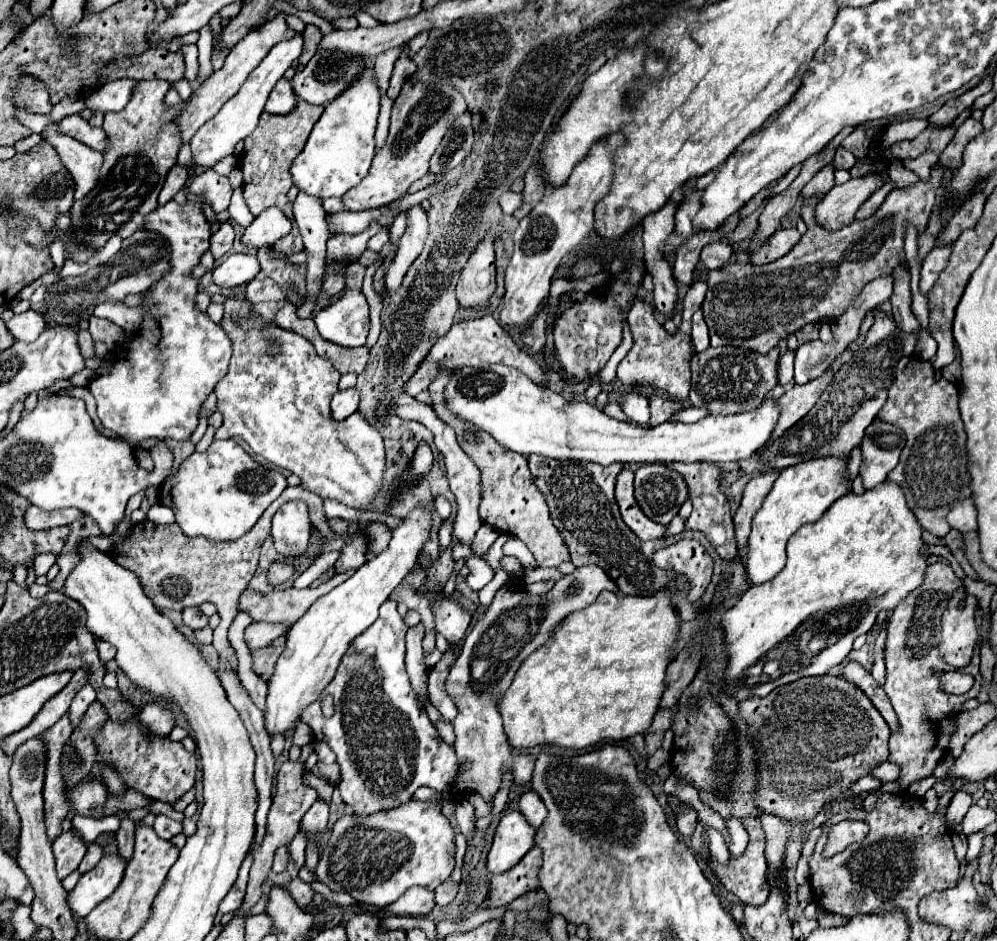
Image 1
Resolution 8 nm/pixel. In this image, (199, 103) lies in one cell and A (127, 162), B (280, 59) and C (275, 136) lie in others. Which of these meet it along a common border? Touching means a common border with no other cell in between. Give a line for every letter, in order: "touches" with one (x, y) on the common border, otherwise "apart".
A: touches (180, 135)
B: touches (241, 85)
C: apart

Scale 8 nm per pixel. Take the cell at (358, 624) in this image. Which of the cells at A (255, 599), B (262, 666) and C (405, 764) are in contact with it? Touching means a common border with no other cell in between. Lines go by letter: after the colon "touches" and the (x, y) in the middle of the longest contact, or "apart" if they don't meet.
A: touches (321, 596)
B: touches (278, 657)
C: touches (350, 643)

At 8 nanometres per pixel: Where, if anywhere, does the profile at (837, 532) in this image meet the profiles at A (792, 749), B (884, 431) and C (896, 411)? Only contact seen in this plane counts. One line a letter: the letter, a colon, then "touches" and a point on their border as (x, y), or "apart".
A: touches (771, 690)
B: touches (876, 485)
C: touches (906, 502)

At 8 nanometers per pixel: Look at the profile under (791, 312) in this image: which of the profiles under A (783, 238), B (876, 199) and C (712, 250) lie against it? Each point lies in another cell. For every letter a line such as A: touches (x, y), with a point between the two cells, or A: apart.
A: touches (778, 257)
B: touches (878, 207)
C: touches (716, 268)

